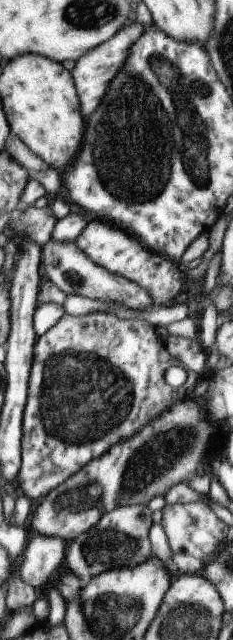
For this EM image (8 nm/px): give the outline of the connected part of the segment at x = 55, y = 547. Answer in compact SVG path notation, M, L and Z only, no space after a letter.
M36 535L26 544L24 556L19 561L22 581L34 589L46 586L65 557L66 543L60 537Z

